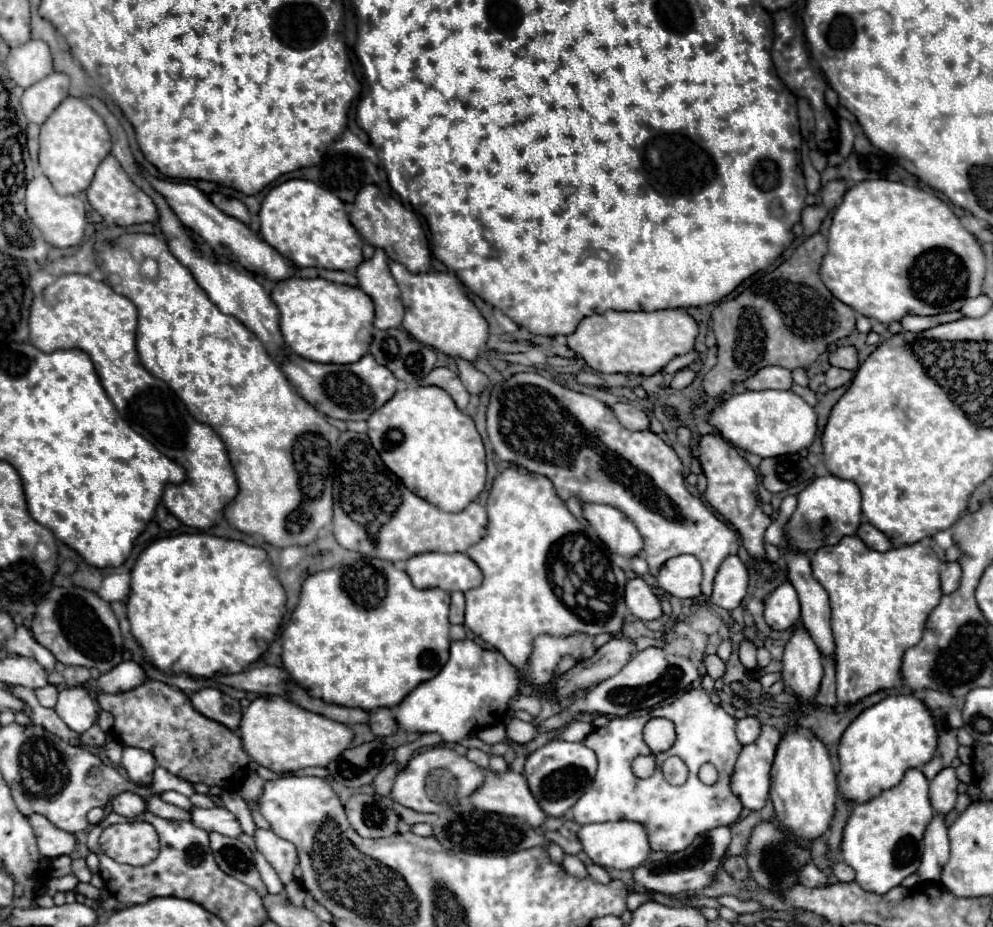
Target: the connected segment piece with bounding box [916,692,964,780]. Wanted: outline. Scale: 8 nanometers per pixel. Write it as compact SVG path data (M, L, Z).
M916 692L916 696L924 700L924 704L930 708L938 728L938 750L934 758L922 766L924 776L932 780L940 770L948 768L956 758L958 750L956 732L962 726L964 700L958 700L954 696L942 696L942 692Z

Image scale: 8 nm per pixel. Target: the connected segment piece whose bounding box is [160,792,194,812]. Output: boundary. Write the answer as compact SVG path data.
M164 792L164 794L160 794L160 798L162 798L164 802L168 802L168 804L174 804L174 806L182 808L182 810L188 810L188 812L194 810L194 806L190 804L190 800L188 800L186 796L178 794L178 792Z

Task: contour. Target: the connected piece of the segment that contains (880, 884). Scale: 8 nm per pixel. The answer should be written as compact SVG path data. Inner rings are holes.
M918 768L908 770L902 784L884 790L868 802L854 804L852 816L844 828L842 860L856 870L856 882L866 892L886 894L906 876L914 874L920 866L922 838L932 816L934 812L930 812L928 780Z

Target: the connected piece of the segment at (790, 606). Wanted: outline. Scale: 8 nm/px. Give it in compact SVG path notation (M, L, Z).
M784 582L770 594L768 602L764 602L764 616L768 626L774 630L788 630L794 628L794 624L798 624L800 602L790 582Z

